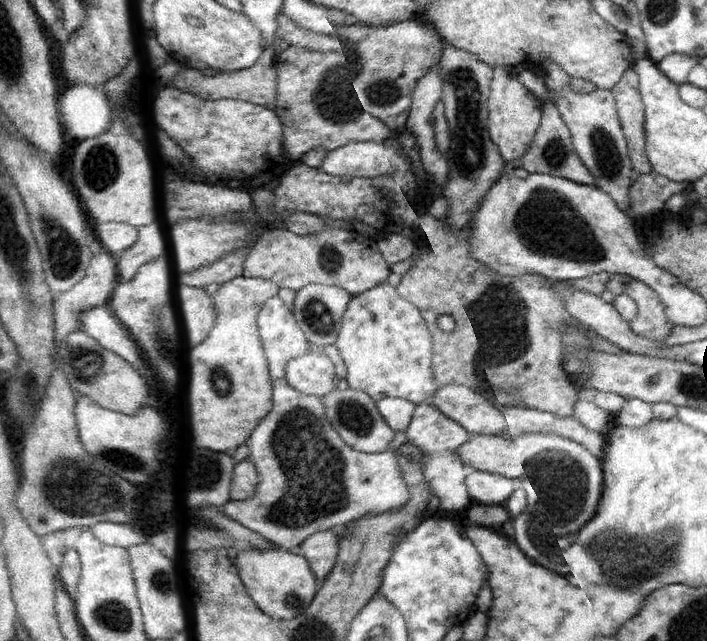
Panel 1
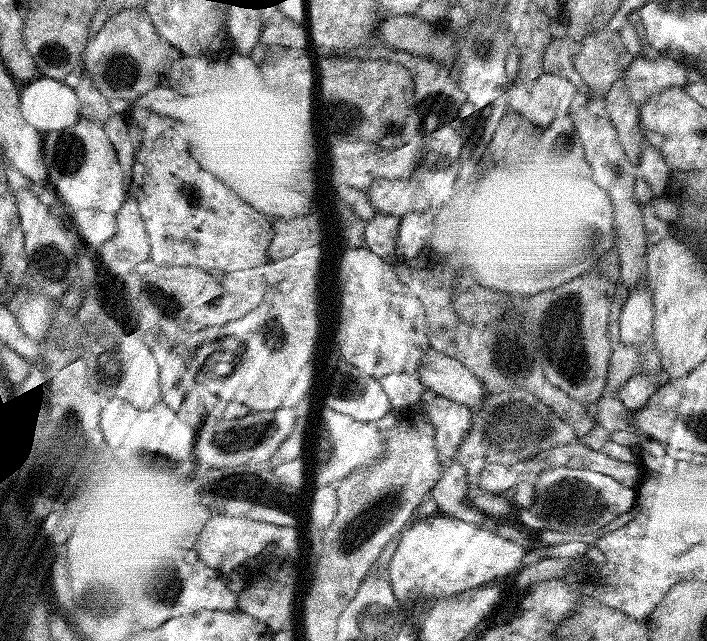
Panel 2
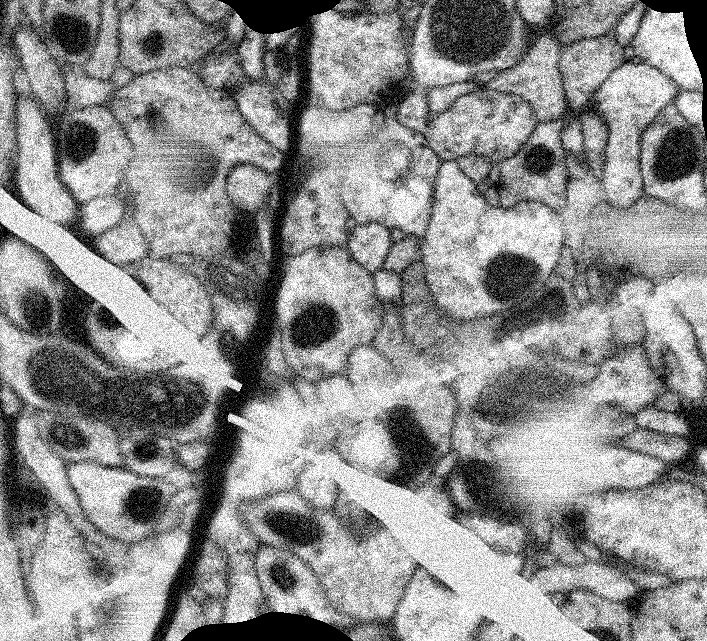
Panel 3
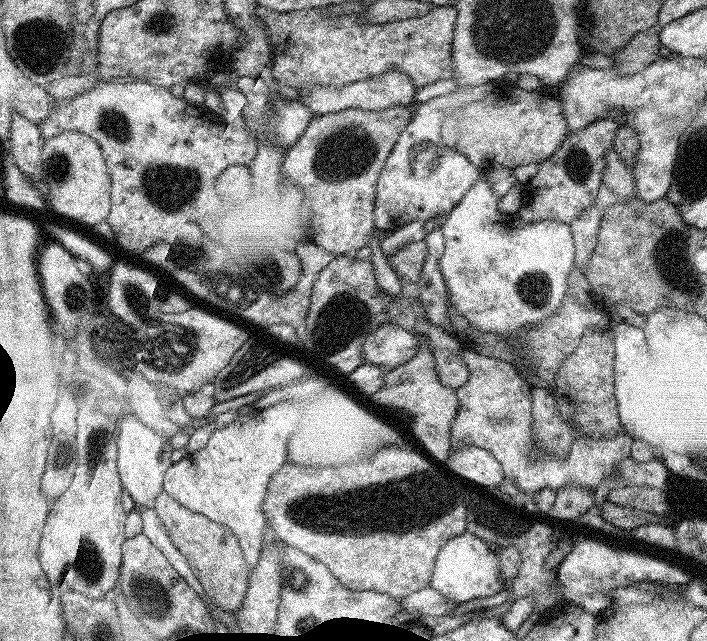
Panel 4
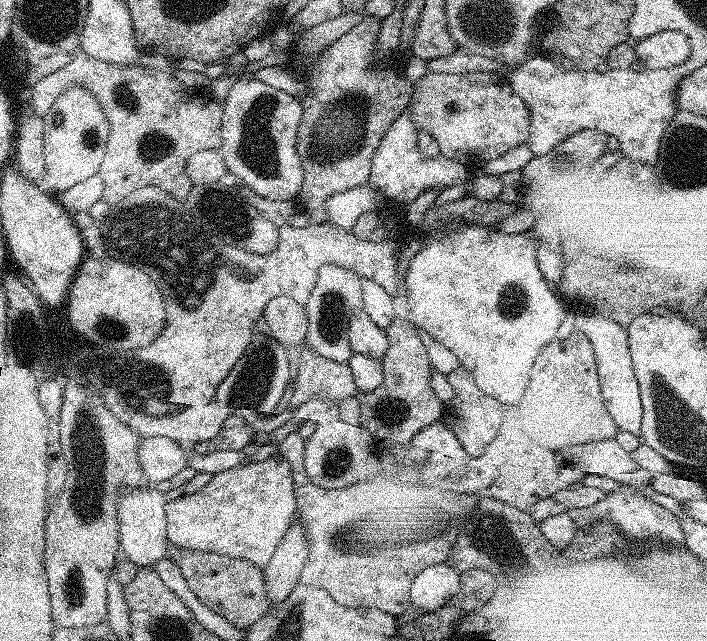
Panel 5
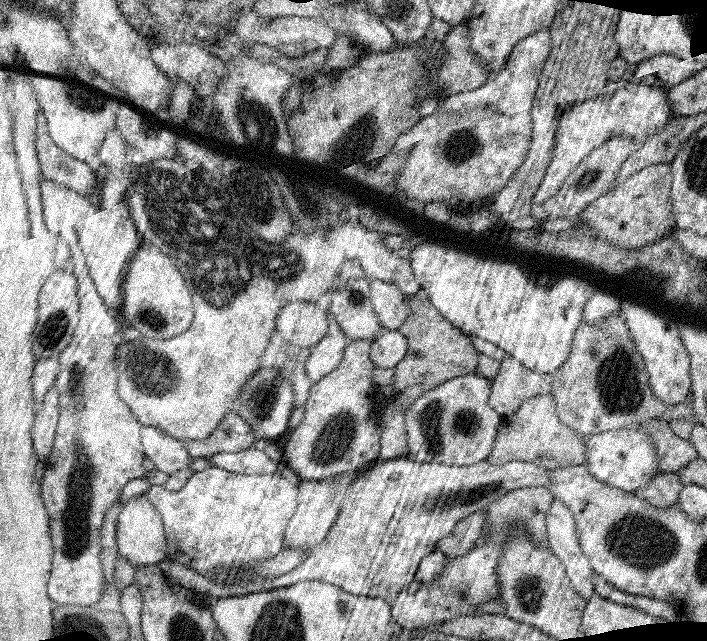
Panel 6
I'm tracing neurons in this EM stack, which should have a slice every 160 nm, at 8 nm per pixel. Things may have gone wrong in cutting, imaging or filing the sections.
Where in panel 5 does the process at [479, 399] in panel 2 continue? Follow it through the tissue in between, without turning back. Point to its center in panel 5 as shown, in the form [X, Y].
[365, 337]

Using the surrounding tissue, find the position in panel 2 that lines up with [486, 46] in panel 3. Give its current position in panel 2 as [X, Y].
[496, 62]

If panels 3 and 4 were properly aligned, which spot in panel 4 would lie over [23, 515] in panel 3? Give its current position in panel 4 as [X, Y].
[55, 476]

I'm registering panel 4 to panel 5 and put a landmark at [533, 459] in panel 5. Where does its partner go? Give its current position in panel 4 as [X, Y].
[553, 466]

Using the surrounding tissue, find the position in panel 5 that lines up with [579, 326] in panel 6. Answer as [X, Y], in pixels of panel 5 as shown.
[541, 360]

